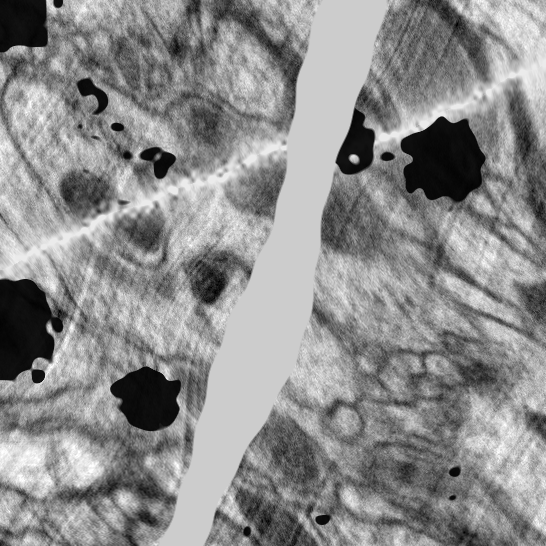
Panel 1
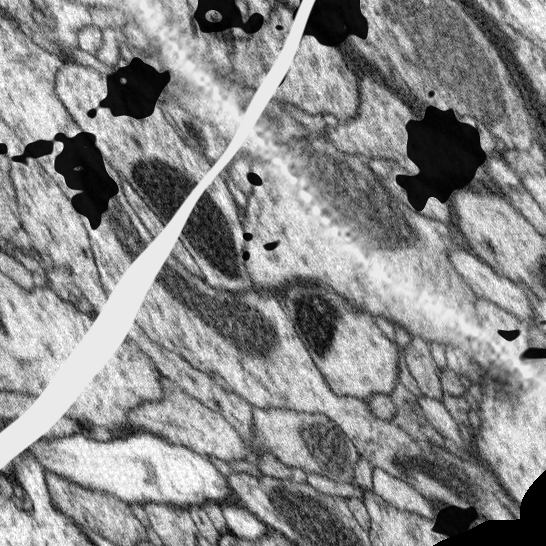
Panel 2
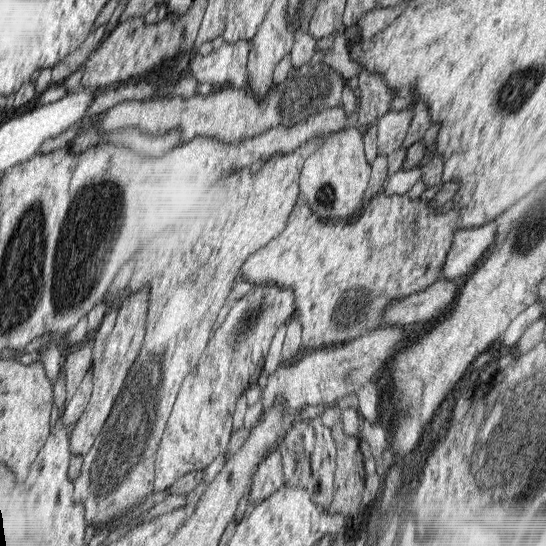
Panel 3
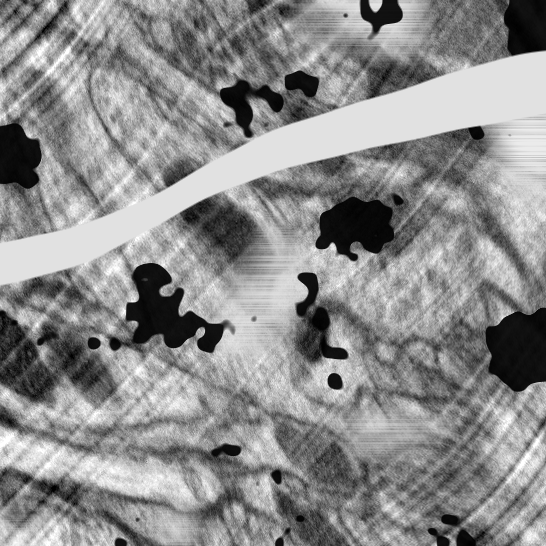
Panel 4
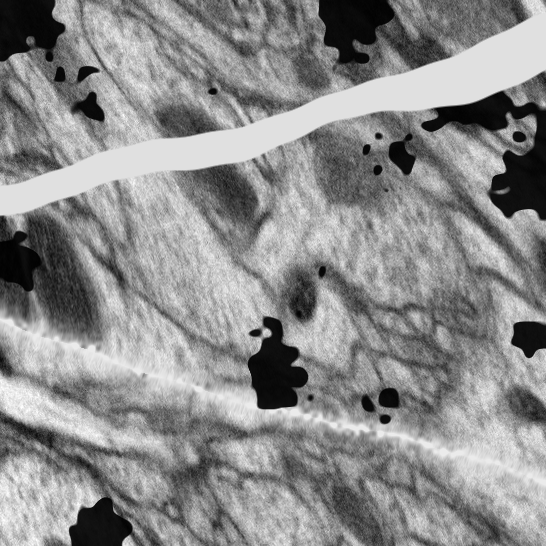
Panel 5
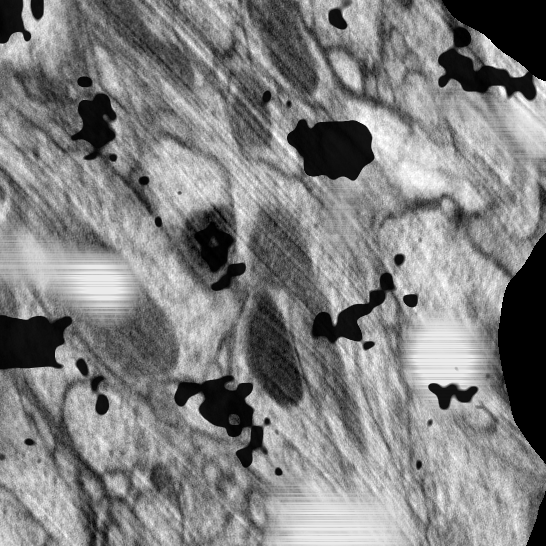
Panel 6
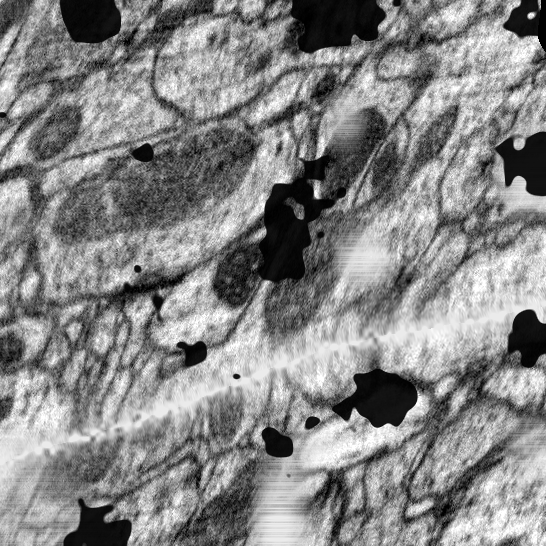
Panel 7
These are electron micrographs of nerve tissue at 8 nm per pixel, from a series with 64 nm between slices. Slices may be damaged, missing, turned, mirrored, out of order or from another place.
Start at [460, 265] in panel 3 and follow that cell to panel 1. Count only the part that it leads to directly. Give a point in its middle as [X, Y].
[457, 286]

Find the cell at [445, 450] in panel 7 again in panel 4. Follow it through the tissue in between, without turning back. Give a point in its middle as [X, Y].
[159, 523]

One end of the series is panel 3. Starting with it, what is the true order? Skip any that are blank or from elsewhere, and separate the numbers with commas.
3, 5, 4, 1, 2, 6, 7

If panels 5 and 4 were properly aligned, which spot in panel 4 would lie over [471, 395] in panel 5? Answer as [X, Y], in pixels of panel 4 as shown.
[492, 426]

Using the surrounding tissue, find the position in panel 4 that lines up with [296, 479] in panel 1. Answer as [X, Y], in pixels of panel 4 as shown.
[326, 479]

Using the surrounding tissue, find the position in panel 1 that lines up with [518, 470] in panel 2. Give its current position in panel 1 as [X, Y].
[505, 461]

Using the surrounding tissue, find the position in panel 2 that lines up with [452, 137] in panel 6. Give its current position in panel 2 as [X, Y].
[120, 499]

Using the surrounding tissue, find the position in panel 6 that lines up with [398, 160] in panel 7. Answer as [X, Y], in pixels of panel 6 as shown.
[318, 355]

